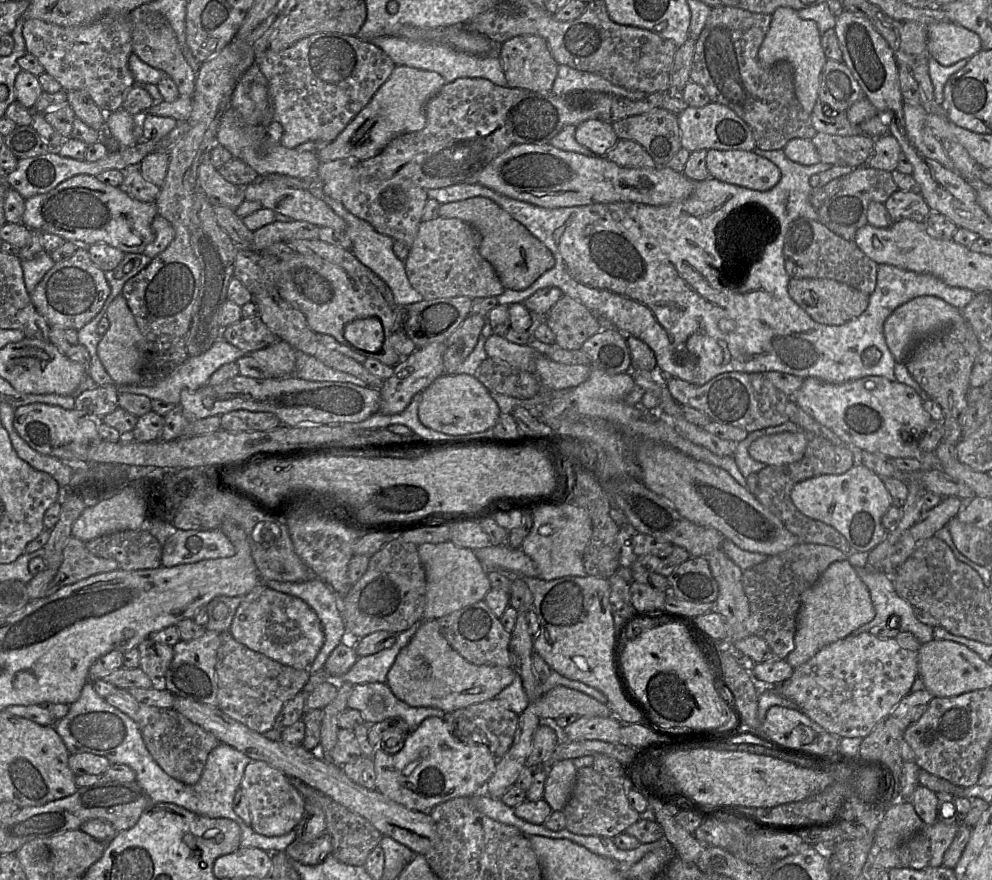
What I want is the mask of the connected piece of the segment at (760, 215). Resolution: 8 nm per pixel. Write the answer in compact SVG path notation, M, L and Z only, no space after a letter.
M756 147L753 151L757 155L773 162L781 171L780 181L770 190L752 190L709 177L707 180L694 182L694 189L689 197L665 206L650 206L636 202L614 202L561 208L543 208L527 202L509 198L493 191L492 189L474 183L458 183L444 188L429 189L426 190L426 192L428 198L437 200L439 204L456 202L477 196L485 197L497 204L512 218L520 222L552 253L555 263L551 269L547 270L531 286L524 290L517 291L505 289L501 295L496 297L498 304L512 305L516 303L523 303L528 297L540 289L546 287L557 287L563 292L564 296L571 297L582 303L599 319L608 323L610 325L609 327L614 327L623 334L634 336L646 343L655 354L657 368L667 378L676 377L691 384L701 386L716 376L728 372L764 373L778 371L798 376L803 379L815 377L822 381L834 384L840 384L867 376L883 376L889 381L896 381L894 373L896 360L887 346L883 333L884 322L887 317L902 304L924 295L941 298L945 302L962 311L962 309L972 300L976 293L966 288L949 286L941 279L931 274L916 273L889 264L878 264L875 289L870 295L867 309L860 316L842 325L825 325L814 321L791 299L788 294L788 283L791 278L785 270L783 246L787 230L794 220L798 218L808 218L817 221L819 219L818 209L815 209L810 202L813 188L809 184L809 179L812 175L824 172L833 166L823 162L819 162L814 165L799 164L791 161L785 155L783 149L762 150Z

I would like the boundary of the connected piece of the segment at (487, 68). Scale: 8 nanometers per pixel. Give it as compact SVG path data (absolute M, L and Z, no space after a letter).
M394 36L377 37L369 41L381 48L392 59L395 65L404 65L437 72L444 78L446 83L453 82L458 78L484 78L498 86L507 86L507 81L498 57L497 45L495 53L478 56L457 51L446 45L410 41Z

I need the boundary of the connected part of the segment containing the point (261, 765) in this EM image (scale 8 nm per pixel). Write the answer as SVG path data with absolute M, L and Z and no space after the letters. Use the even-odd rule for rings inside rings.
M253 761L247 765L241 788L249 801L252 816L251 827L257 833L274 837L296 829L303 818L306 801L291 779L281 770L264 761Z

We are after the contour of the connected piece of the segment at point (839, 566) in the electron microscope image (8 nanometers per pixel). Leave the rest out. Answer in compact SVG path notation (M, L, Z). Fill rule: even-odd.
M847 560L833 562L818 581L802 594L801 607L797 614L795 648L785 658L793 668L814 657L823 647L849 636L875 616L869 589L858 570Z

